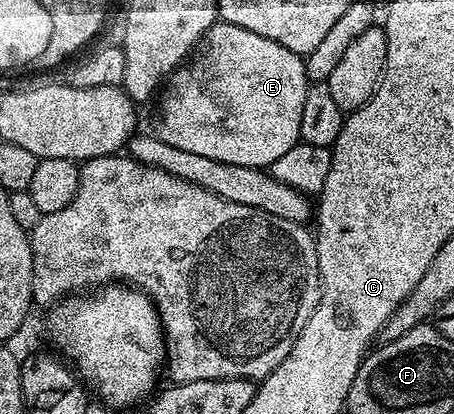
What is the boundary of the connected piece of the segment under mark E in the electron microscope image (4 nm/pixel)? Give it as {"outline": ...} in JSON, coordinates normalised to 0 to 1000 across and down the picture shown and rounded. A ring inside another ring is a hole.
{"outline":[[[482,51],[454,82],[425,140],[363,203],[344,324],[370,350],[388,350],[388,360],[441,370],[441,379],[467,379],[467,389],[590,408],[599,389],[661,341],[661,283],[670,275],[676,208],[667,135],[626,118],[626,109],[608,109],[608,99],[590,99],[590,89],[573,89],[573,80]]]}

